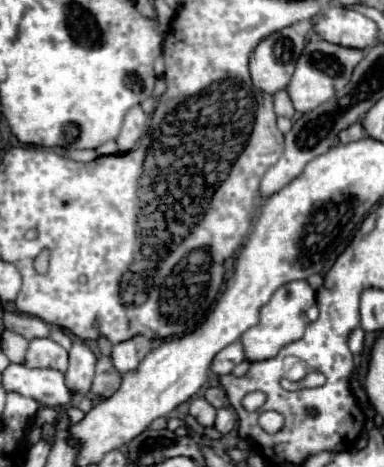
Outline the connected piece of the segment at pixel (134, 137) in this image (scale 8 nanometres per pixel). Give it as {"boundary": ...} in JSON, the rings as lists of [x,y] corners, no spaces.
{"boundary":[[[133,107],[127,115],[125,115],[125,123],[123,123],[123,129],[117,137],[117,147],[119,147],[119,153],[127,153],[131,151],[137,141],[141,139],[141,135],[145,133],[149,125],[149,117],[141,111],[141,107]]]}

